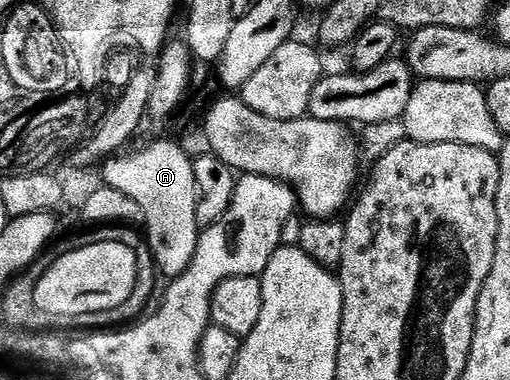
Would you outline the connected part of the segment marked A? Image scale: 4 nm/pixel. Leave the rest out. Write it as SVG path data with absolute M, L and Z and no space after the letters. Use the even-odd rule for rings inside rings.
M175 141L155 143L129 159L123 158L108 159L102 164L102 182L113 189L121 189L125 197L133 197L133 201L143 207L143 223L155 263L167 277L178 277L190 266L201 236L195 164Z

